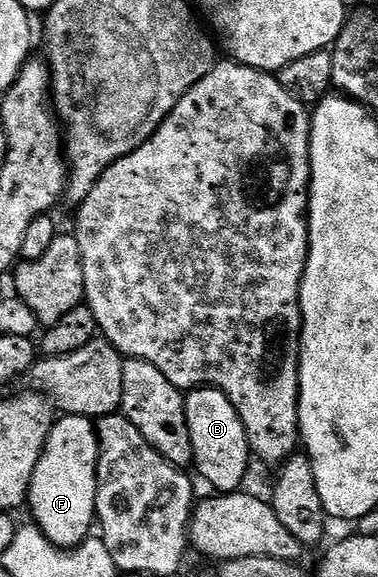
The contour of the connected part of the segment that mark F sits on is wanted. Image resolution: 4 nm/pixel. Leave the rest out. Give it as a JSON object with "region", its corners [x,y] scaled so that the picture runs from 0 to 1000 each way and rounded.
{"region":[[[167,719],[161,724],[146,726],[143,744],[127,752],[127,766],[122,778],[111,783],[106,801],[95,808],[95,821],[79,837],[79,851],[74,854],[74,882],[85,893],[87,906],[98,908],[103,919],[119,925],[122,931],[138,938],[151,950],[201,950],[217,943],[241,927],[238,913],[246,917],[254,908],[254,849],[259,847],[259,750],[254,747],[254,735],[241,723],[233,721],[177,721]]]}

